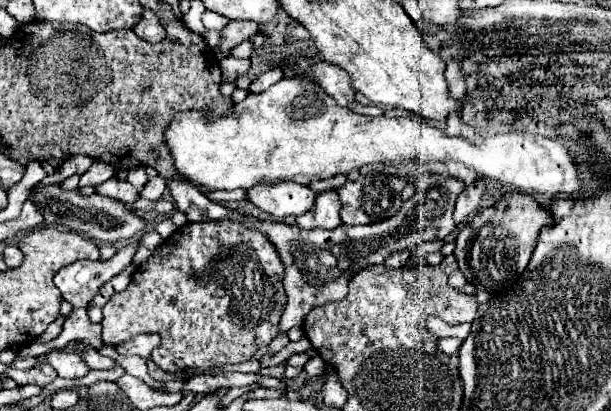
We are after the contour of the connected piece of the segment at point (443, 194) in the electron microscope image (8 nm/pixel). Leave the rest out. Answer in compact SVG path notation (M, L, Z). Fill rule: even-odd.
M418 174L412 181L416 194L408 198L402 208L388 220L366 224L366 226L348 226L340 224L334 230L300 230L296 224L284 224L284 222L260 222L252 216L244 216L236 210L230 210L222 204L216 204L204 196L202 190L198 190L192 184L186 184L186 180L170 178L168 182L170 194L178 206L180 212L186 214L188 222L210 222L210 220L240 220L240 224L246 224L246 228L254 228L268 236L268 240L276 246L276 252L284 264L284 290L288 296L282 320L278 324L278 334L286 334L290 328L300 326L304 322L306 312L310 312L314 306L328 304L342 300L348 294L348 282L350 278L372 264L382 264L388 254L414 248L426 240L446 238L454 228L452 212L458 194L464 190L462 180L454 176L442 176L442 174Z

